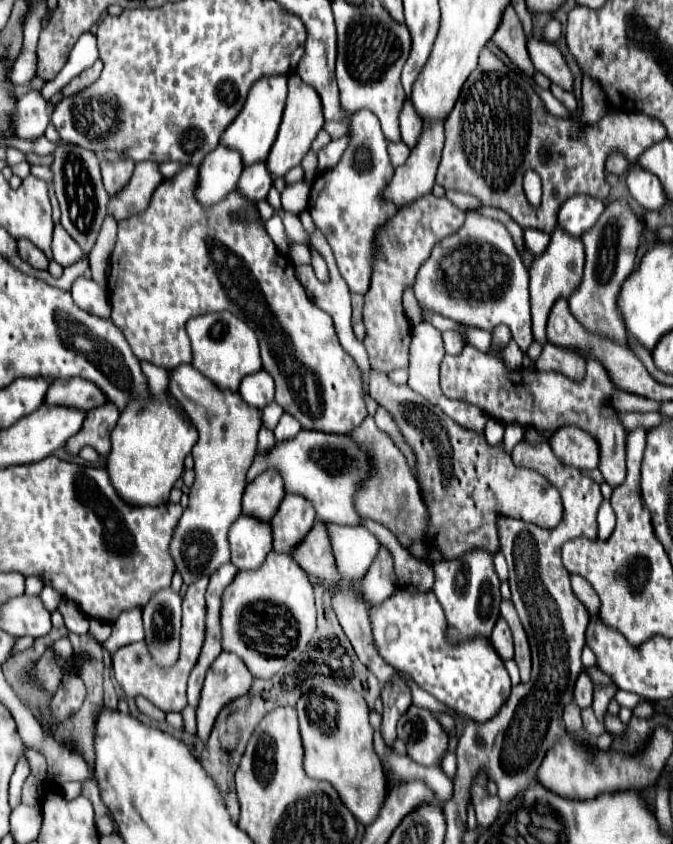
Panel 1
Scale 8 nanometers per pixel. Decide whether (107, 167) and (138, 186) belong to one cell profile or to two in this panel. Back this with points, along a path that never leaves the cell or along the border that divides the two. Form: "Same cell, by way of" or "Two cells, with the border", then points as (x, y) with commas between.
Two cells, with the border (109, 195), (117, 194), (124, 189), (124, 186), (132, 177), (135, 163)

